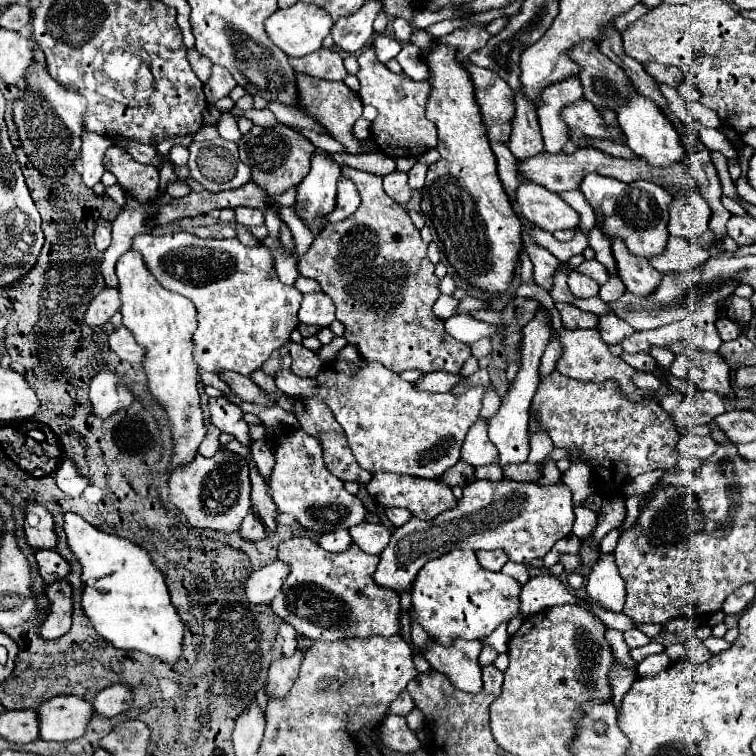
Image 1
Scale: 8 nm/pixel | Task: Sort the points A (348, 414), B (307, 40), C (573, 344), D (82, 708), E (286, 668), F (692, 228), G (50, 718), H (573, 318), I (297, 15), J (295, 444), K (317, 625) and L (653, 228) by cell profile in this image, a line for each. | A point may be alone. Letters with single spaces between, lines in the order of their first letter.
A
B I
C
D G
E
F
H
J
K
L

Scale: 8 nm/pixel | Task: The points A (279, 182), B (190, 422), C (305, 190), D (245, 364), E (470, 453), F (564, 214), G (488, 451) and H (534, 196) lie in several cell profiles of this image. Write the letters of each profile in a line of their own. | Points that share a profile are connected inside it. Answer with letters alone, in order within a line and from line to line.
A
B
C
D
E G
F H

